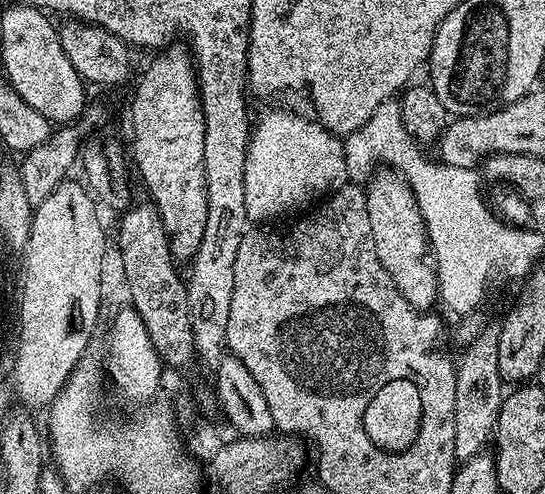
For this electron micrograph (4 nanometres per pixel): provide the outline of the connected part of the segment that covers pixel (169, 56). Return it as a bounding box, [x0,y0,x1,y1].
[129,44,207,263]

